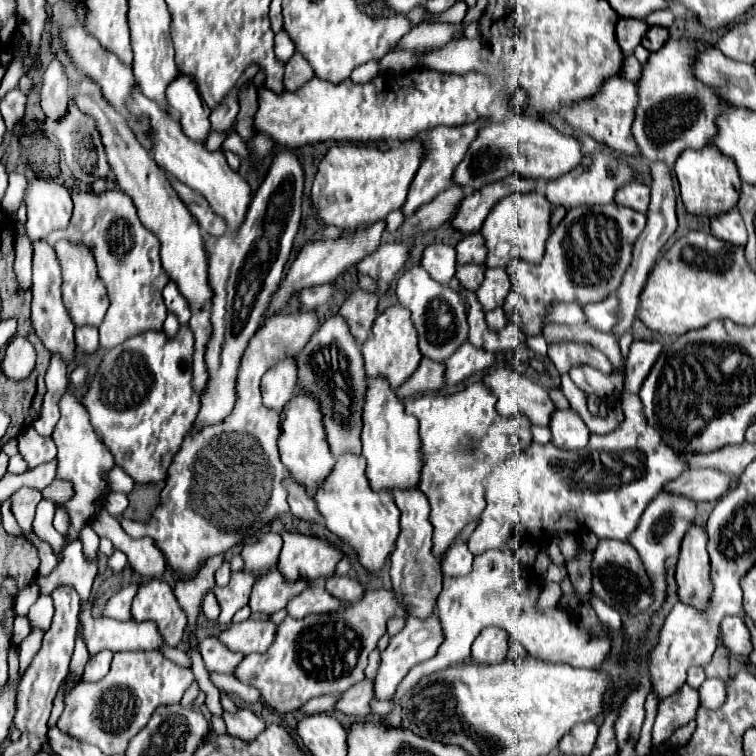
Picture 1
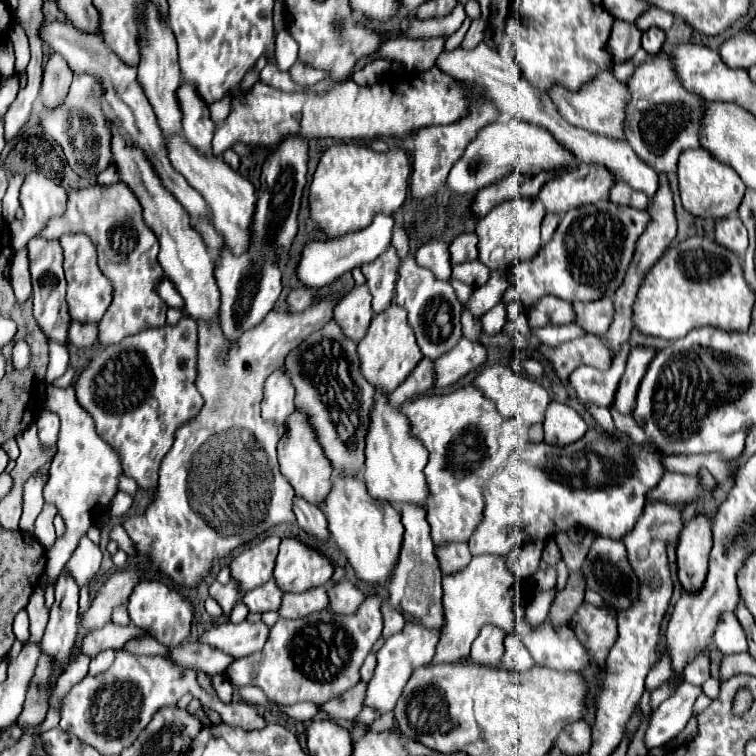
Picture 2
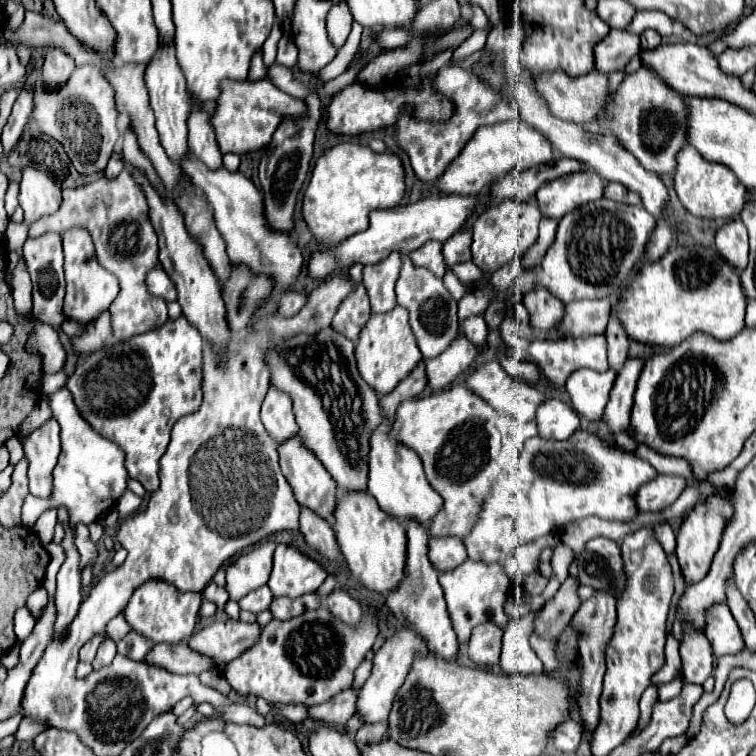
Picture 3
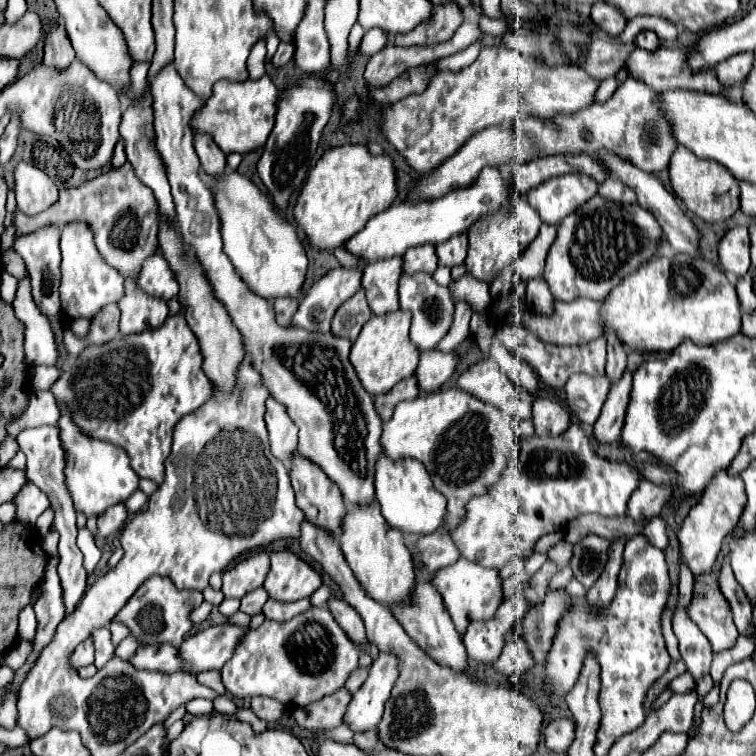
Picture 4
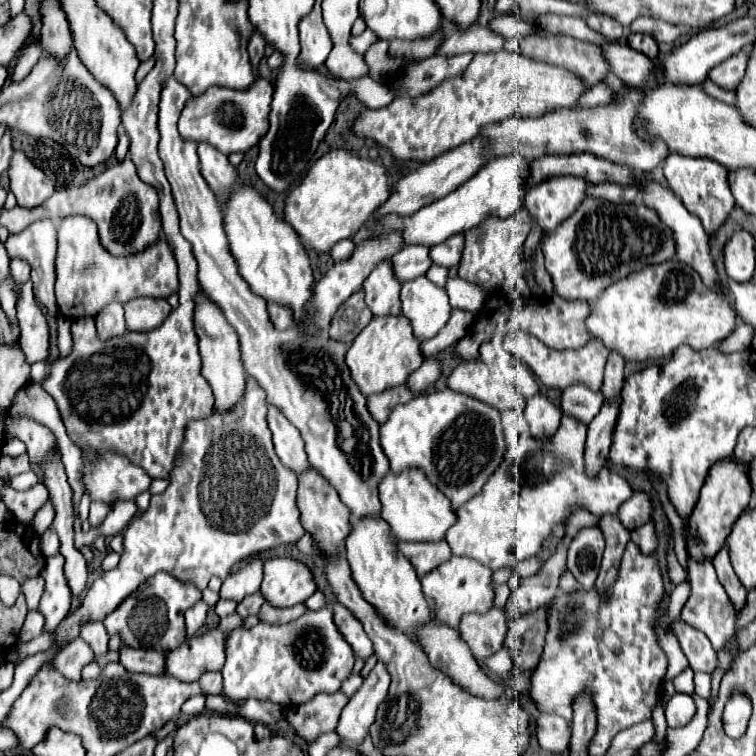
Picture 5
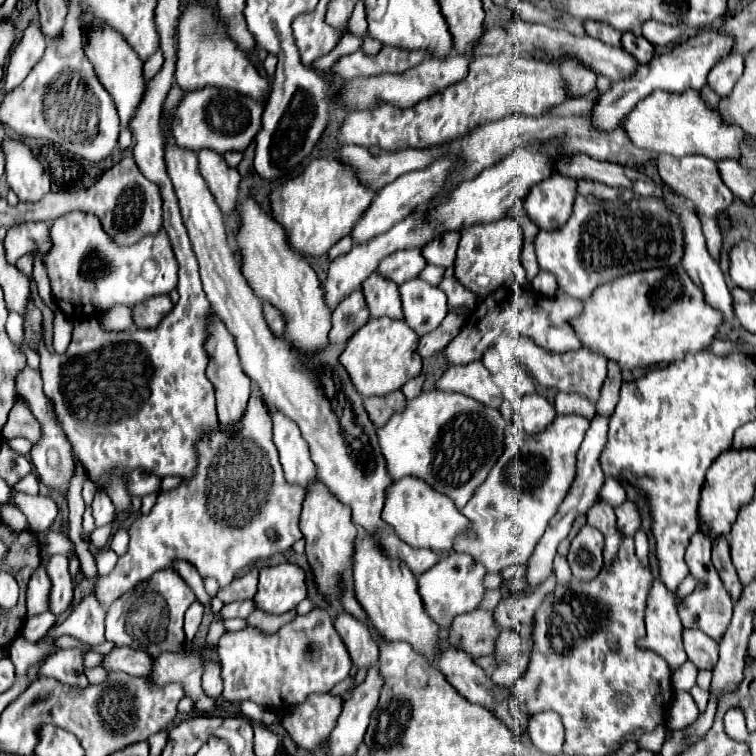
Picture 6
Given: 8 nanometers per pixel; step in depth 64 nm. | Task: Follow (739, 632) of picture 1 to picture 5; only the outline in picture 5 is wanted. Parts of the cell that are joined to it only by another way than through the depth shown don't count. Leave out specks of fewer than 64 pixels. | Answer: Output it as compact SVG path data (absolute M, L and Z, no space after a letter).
M688 558L688 578L690 578L692 590L690 590L688 602L682 608L680 618L684 622L688 622L690 626L698 628L700 632L704 632L710 638L714 650L722 650L736 634L736 612L732 610L732 602L724 594L724 588L720 586L720 582L716 578L716 570L710 562L696 562L696 560Z

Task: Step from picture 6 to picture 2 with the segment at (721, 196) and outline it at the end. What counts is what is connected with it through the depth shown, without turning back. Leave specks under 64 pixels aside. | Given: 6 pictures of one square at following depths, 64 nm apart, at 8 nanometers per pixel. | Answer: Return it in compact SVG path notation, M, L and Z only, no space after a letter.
M686 150L680 154L678 160L678 186L684 208L700 218L726 218L728 214L736 214L738 204L744 196L744 182L740 182L740 176L732 166L726 166L724 162L716 160L708 150Z

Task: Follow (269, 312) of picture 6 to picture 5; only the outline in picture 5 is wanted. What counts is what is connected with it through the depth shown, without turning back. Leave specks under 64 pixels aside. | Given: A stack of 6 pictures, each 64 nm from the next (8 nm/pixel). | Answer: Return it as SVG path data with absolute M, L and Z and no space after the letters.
M270 302L268 304L268 314L270 314L270 320L272 324L278 328L278 330L286 330L294 324L294 312L284 306L284 304L276 304L276 302Z

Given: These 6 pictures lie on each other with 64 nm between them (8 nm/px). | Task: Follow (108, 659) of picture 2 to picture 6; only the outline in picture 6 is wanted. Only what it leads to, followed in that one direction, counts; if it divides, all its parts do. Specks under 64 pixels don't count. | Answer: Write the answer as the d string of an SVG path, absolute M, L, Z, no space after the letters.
M88 594L62 624L56 624L46 632L46 638L60 638L62 634L70 634L90 646L102 644L106 642L104 616L106 610L100 608L100 604L92 594Z

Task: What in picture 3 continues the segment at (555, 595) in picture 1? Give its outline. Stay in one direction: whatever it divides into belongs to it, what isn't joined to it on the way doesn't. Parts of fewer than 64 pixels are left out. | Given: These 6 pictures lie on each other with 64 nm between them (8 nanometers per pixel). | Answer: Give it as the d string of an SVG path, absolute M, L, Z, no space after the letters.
M540 610L530 612L522 620L512 620L504 630L499 667L505 674L532 674L542 670L542 662L534 656L528 644L528 634L534 630L534 620Z

